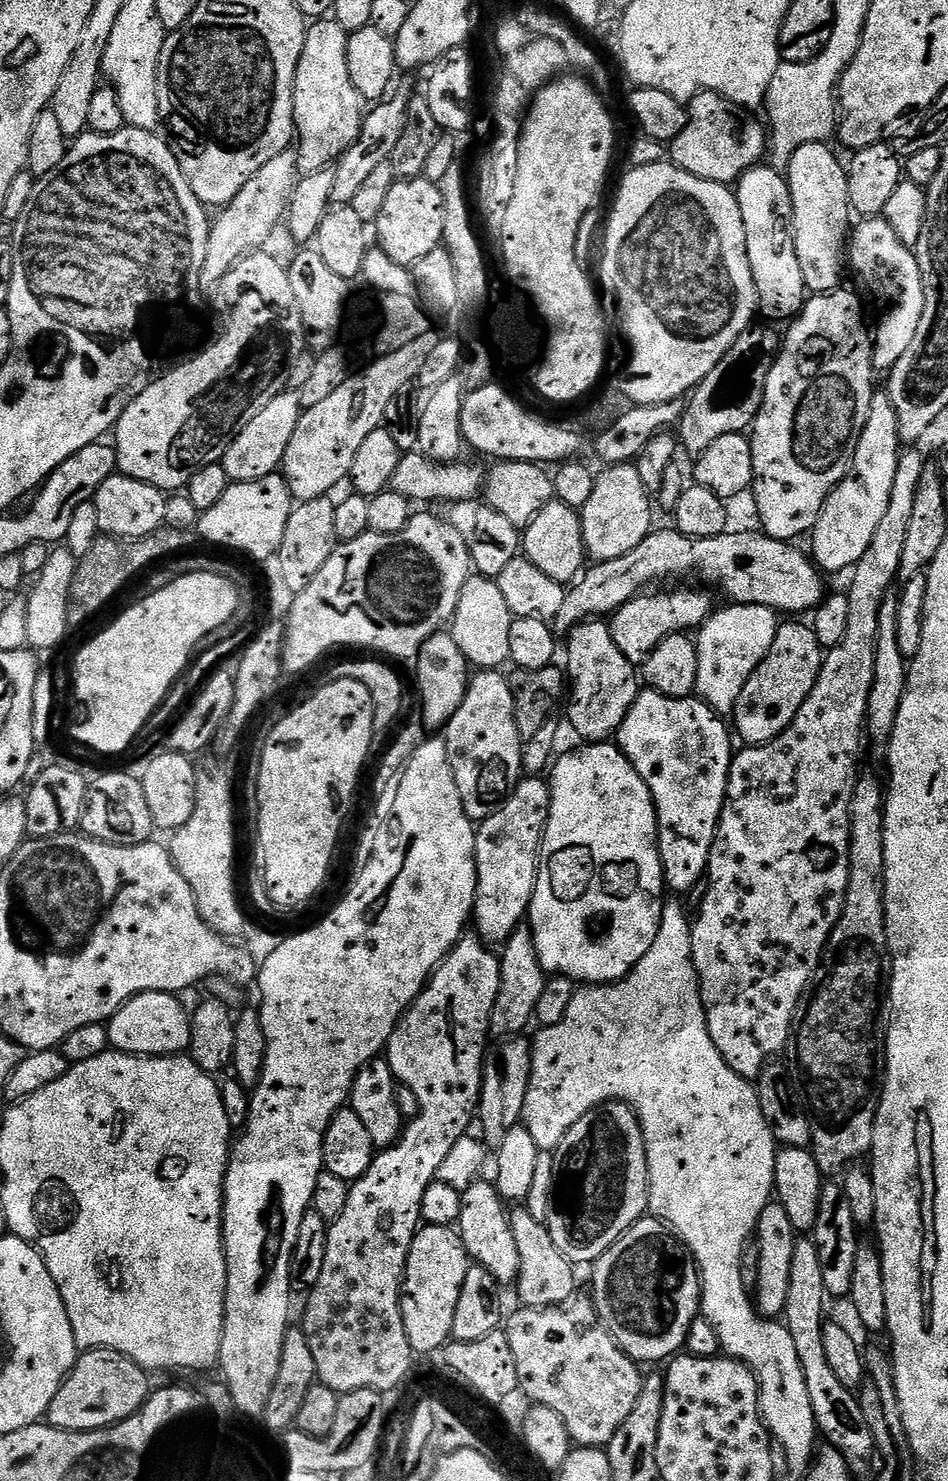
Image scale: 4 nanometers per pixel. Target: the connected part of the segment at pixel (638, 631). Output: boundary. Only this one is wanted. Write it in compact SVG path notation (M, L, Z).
M680 588L677 592L656 592L653 596L637 594L617 612L611 613L610 627L614 646L618 646L618 650L622 650L622 654L626 654L626 658L632 664L643 665L650 653L667 636L691 633L699 629L700 625L712 615L714 603L712 604L711 598L707 596L709 593L704 592L691 592L688 588Z

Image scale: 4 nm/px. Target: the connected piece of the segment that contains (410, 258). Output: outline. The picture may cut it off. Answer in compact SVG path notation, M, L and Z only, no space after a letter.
M423 178L397 179L396 184L390 186L390 195L382 206L382 214L378 214L374 236L378 247L390 258L394 258L394 262L413 266L435 248L441 247L445 219L446 206L439 183Z

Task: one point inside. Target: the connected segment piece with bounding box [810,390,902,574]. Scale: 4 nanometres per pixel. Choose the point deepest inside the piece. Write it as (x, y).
(846, 525)

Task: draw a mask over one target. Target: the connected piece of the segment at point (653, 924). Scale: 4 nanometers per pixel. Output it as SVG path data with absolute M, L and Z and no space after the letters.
M588 742L559 757L550 768L550 787L552 801L548 811L548 824L544 828L544 843L540 845L540 873L536 879L536 889L526 917L532 930L534 946L538 950L538 958L545 973L552 976L565 976L566 979L579 982L584 986L612 984L616 980L621 980L623 976L629 976L634 966L638 966L638 962L646 958L646 950L654 946L654 938L658 938L658 926L666 903L664 897L666 885L656 841L656 807L650 790L646 782L642 782L638 770L634 770L634 766L626 759L624 753L612 742Z

